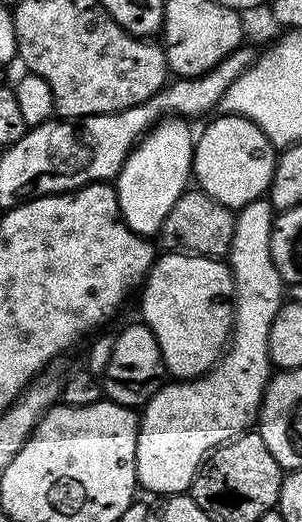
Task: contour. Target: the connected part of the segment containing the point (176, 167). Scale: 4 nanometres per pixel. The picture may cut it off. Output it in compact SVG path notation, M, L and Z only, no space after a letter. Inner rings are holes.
M166 117L153 124L140 139L137 146L125 158L123 169L115 180L117 200L121 217L132 231L137 235L153 237L158 234L167 217L171 213L171 205L190 186L191 172L193 170L193 149L195 146L195 131L188 127L186 120L181 117Z

